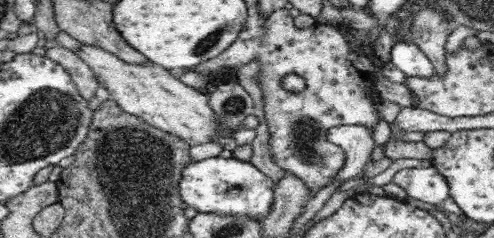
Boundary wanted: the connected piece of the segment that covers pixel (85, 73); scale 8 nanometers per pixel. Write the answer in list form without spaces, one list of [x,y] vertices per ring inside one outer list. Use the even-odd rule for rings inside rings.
[[[58,46],[45,50],[44,56],[61,64],[71,74],[72,82],[75,84],[77,93],[88,103],[96,96],[99,84],[95,79],[92,69],[78,58],[74,51]]]

